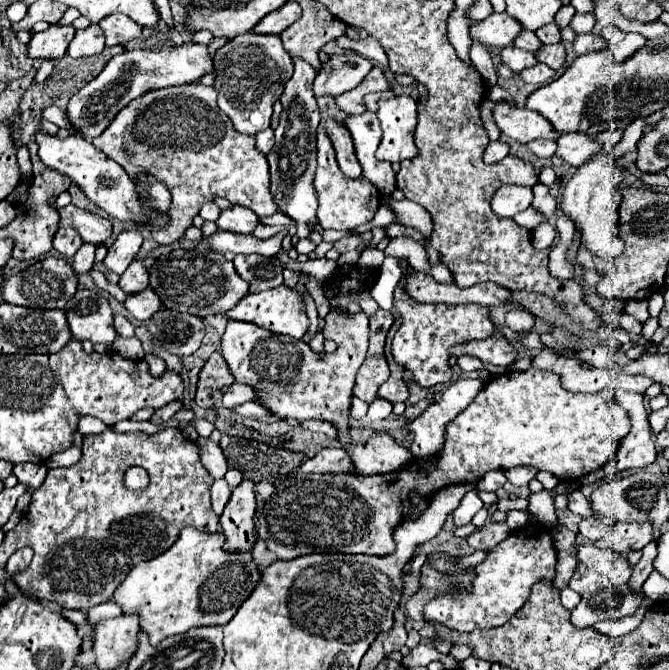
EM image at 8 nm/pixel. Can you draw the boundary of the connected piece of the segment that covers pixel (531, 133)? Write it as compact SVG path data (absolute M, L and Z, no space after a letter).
M507 102L495 106L495 122L499 130L517 142L531 140L557 140L561 134L553 128L553 124L545 122L545 118L537 112L529 112L527 108L511 108Z

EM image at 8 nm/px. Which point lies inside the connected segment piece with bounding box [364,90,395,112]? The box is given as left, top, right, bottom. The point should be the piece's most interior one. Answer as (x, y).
(371, 100)

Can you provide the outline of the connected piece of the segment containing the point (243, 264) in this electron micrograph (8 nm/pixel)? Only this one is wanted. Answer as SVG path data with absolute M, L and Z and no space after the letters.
M235 256L235 268L247 282L253 282L253 292L269 290L283 284L283 266L279 258L267 256Z

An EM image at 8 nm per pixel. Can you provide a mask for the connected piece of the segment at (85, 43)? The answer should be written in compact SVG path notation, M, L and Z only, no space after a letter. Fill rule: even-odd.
M91 24L85 30L77 30L73 42L69 44L67 54L71 58L81 58L81 56L99 54L103 48L105 48L105 34L103 34L101 26Z

